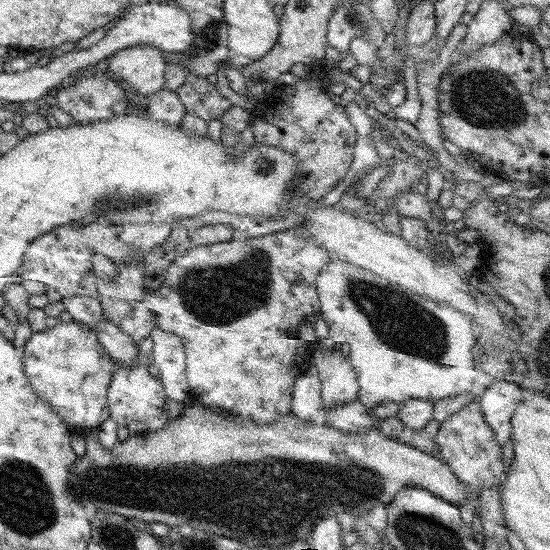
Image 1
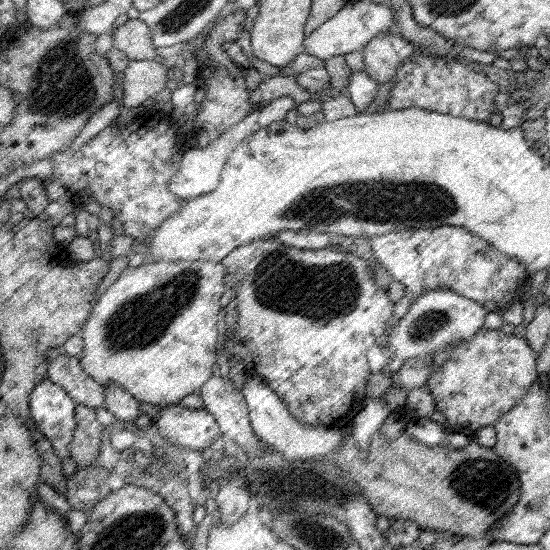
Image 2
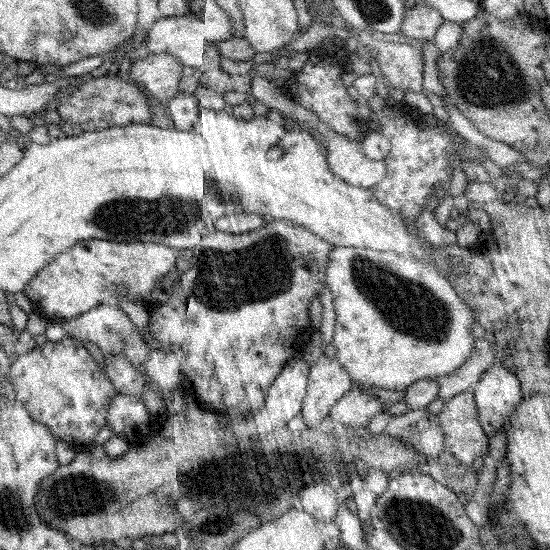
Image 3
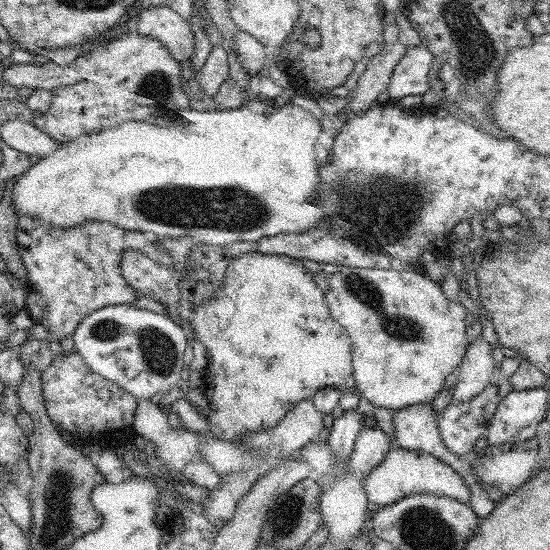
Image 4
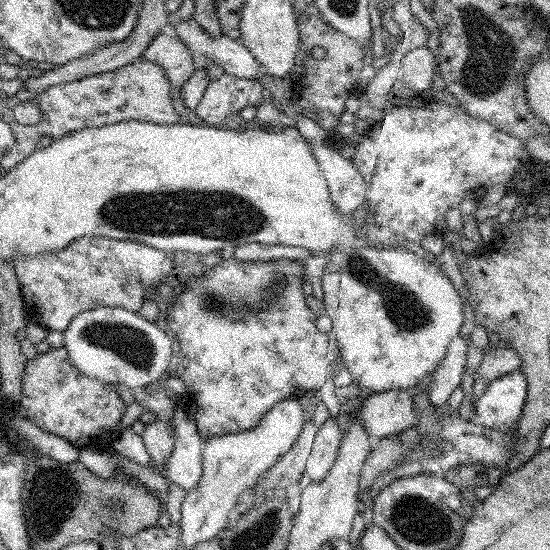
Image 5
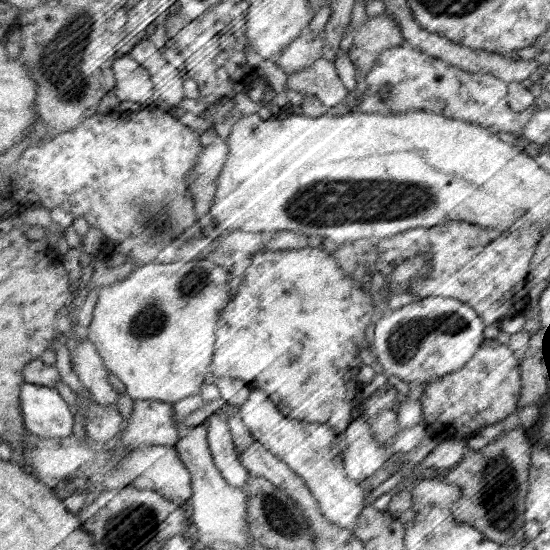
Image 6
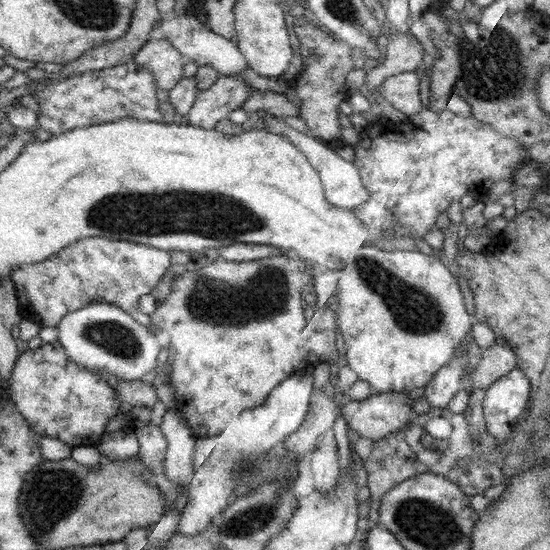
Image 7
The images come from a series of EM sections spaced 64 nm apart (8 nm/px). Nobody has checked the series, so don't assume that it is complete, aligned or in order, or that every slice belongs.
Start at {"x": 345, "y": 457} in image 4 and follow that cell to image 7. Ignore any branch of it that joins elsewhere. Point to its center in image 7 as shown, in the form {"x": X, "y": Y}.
{"x": 325, "y": 460}

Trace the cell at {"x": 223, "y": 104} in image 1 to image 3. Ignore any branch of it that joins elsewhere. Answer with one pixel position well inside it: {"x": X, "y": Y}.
{"x": 211, "y": 77}

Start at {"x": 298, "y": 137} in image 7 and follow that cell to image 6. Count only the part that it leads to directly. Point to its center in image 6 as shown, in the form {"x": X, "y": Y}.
{"x": 202, "y": 182}

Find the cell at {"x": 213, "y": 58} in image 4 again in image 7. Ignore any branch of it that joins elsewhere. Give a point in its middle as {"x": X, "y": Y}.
{"x": 214, "y": 104}

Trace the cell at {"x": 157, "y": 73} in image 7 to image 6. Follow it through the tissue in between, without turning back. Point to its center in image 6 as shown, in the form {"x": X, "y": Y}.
{"x": 371, "y": 38}

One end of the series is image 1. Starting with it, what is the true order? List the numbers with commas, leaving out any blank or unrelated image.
1, 3, 2, 7, 5, 6, 4

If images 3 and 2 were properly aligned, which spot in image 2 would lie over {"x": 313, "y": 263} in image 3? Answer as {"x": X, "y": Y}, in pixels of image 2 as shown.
{"x": 236, "y": 277}

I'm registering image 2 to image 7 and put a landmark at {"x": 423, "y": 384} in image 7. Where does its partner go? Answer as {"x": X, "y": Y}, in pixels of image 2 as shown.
{"x": 134, "y": 396}

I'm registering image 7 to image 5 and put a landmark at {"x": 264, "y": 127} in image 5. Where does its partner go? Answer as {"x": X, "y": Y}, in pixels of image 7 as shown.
{"x": 259, "y": 127}

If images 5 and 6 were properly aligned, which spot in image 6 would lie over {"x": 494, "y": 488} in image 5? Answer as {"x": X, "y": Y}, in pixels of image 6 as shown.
{"x": 58, "y": 500}

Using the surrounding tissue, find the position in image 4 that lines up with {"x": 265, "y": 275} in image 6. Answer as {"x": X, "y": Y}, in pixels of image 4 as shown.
{"x": 293, "y": 281}

